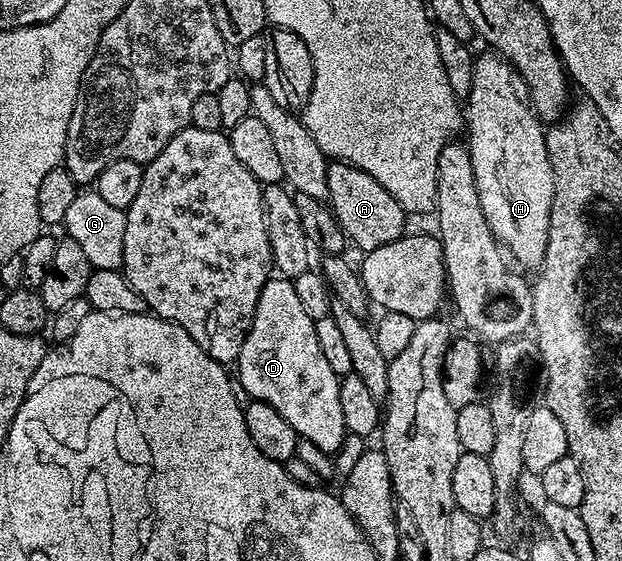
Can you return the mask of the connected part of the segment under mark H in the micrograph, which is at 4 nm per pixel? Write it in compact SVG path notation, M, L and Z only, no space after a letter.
M485 51L482 57L480 54L474 60L471 91L463 109L463 121L467 126L467 133L469 129L467 144L471 155L471 167L475 171L479 203L483 203L483 215L487 215L487 223L491 231L501 242L501 248L518 266L540 266L543 255L547 251L549 238L549 220L553 202L553 168L547 155L543 122L533 112L525 80L499 54Z

